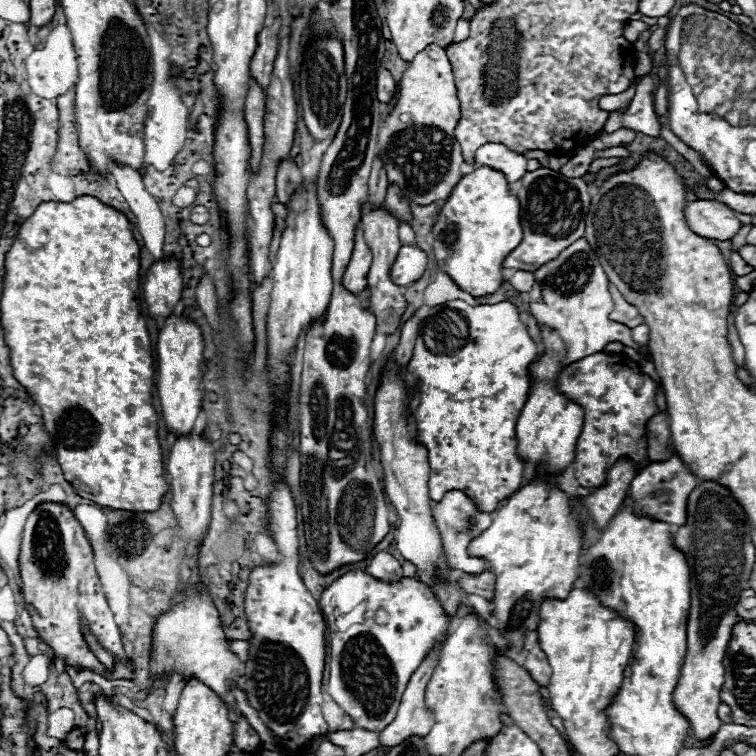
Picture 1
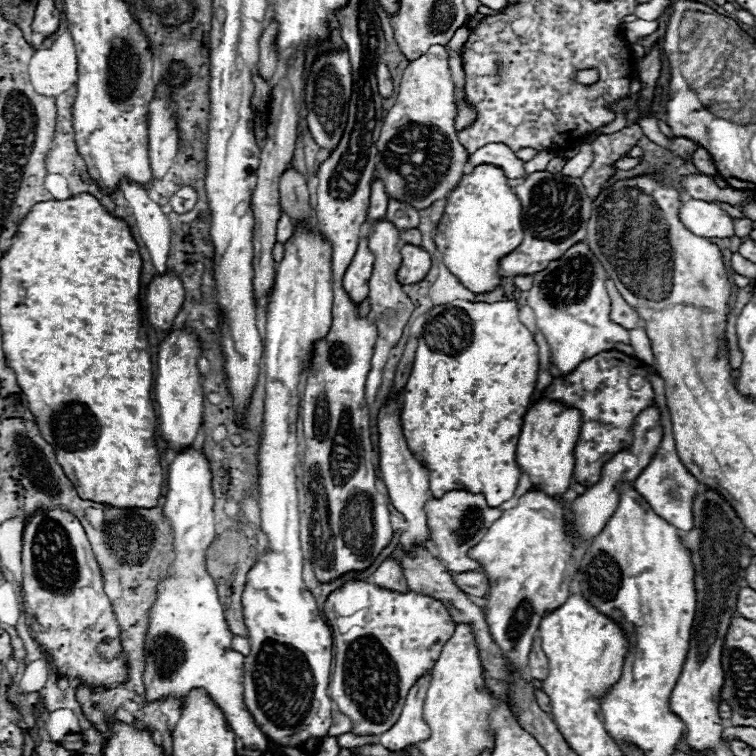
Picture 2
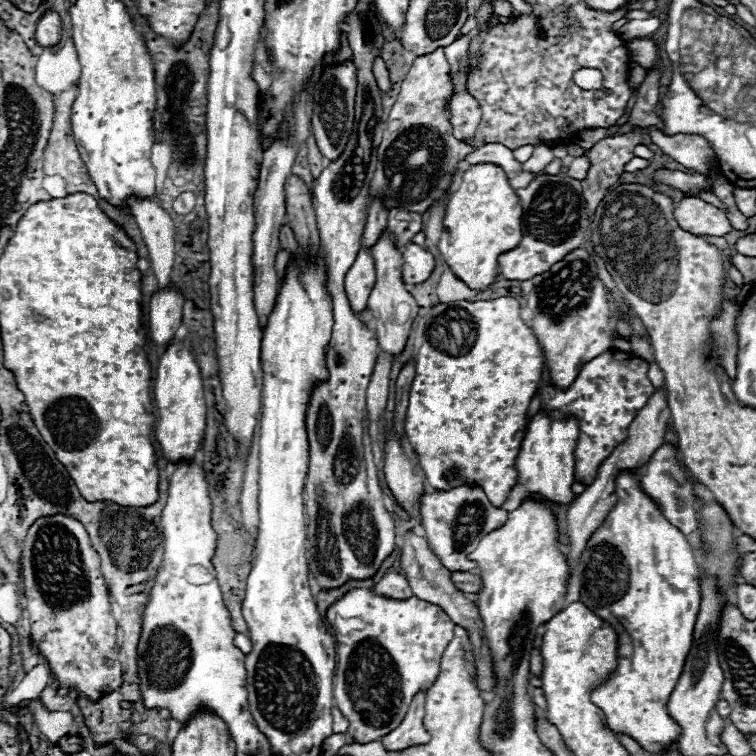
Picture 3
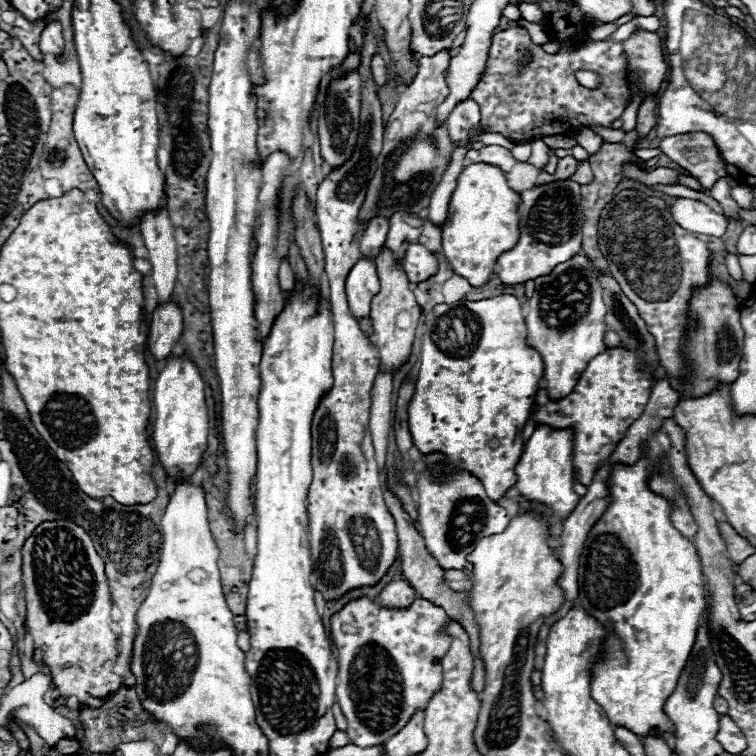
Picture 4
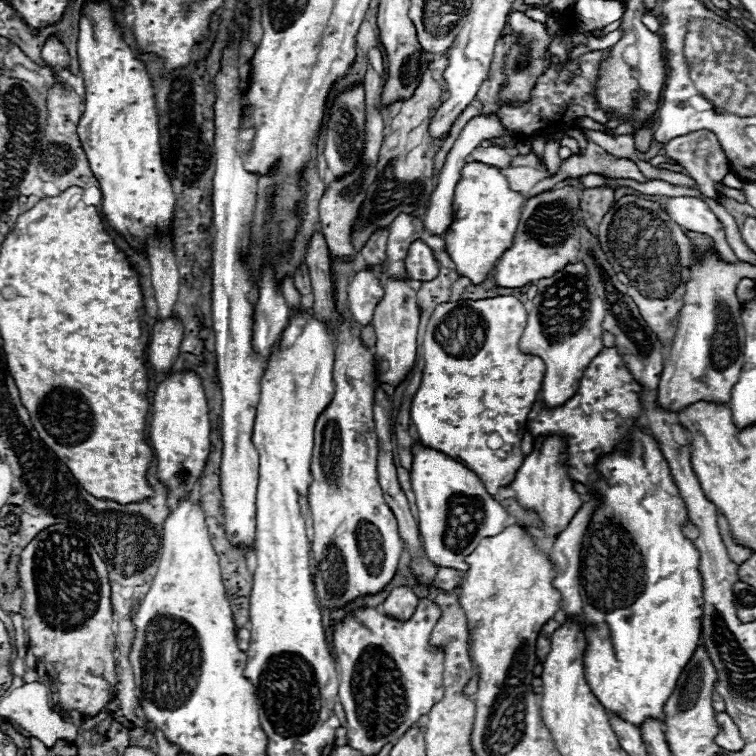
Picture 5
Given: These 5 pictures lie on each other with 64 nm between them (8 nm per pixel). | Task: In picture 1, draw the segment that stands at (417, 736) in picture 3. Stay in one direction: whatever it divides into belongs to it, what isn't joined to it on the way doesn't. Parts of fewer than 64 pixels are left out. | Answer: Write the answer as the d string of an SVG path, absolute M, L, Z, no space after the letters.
M438 650L430 652L428 658L420 664L420 668L412 674L412 678L404 690L404 696L402 696L394 722L388 724L380 732L382 746L392 748L396 744L402 744L408 736L422 736L422 738L428 736L428 732L434 724L434 716L426 710L424 692L434 674L436 660L438 660Z

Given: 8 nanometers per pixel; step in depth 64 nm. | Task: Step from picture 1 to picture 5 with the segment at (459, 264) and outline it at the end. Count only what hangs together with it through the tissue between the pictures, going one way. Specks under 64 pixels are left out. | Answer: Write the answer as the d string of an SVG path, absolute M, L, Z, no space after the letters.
M468 162L468 164L464 164L462 176L460 176L460 180L456 184L456 192L454 192L454 204L452 204L452 208L454 208L454 222L452 222L450 230L444 236L448 256L456 264L456 272L460 276L470 278L474 284L480 284L482 280L486 280L486 276L494 268L496 260L514 242L514 234L516 234L516 228L518 228L522 204L524 204L524 196L510 188L506 176L500 172L500 168L488 166L488 164L482 164L482 162Z

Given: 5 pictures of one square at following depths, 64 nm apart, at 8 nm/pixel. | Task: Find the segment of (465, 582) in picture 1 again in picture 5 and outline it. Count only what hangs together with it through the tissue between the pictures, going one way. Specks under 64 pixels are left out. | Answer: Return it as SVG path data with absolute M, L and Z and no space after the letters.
M438 568L434 576L434 588L438 590L454 590L458 588L462 580L462 572L456 572L454 568Z

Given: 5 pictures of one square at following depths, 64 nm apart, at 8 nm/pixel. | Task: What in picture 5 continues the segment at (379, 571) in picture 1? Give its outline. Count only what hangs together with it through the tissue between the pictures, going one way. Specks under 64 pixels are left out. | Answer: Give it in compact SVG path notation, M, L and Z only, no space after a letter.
M400 586L390 592L386 602L382 604L382 610L384 610L384 614L388 614L396 620L410 620L412 614L416 612L416 604L418 604L418 598L416 598L414 590Z

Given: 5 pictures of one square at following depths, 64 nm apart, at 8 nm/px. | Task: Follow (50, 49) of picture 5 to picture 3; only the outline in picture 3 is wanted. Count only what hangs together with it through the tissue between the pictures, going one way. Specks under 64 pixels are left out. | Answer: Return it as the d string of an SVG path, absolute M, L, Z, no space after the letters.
M46 12L36 28L36 40L42 48L52 48L60 42L62 36L62 20L56 12Z

